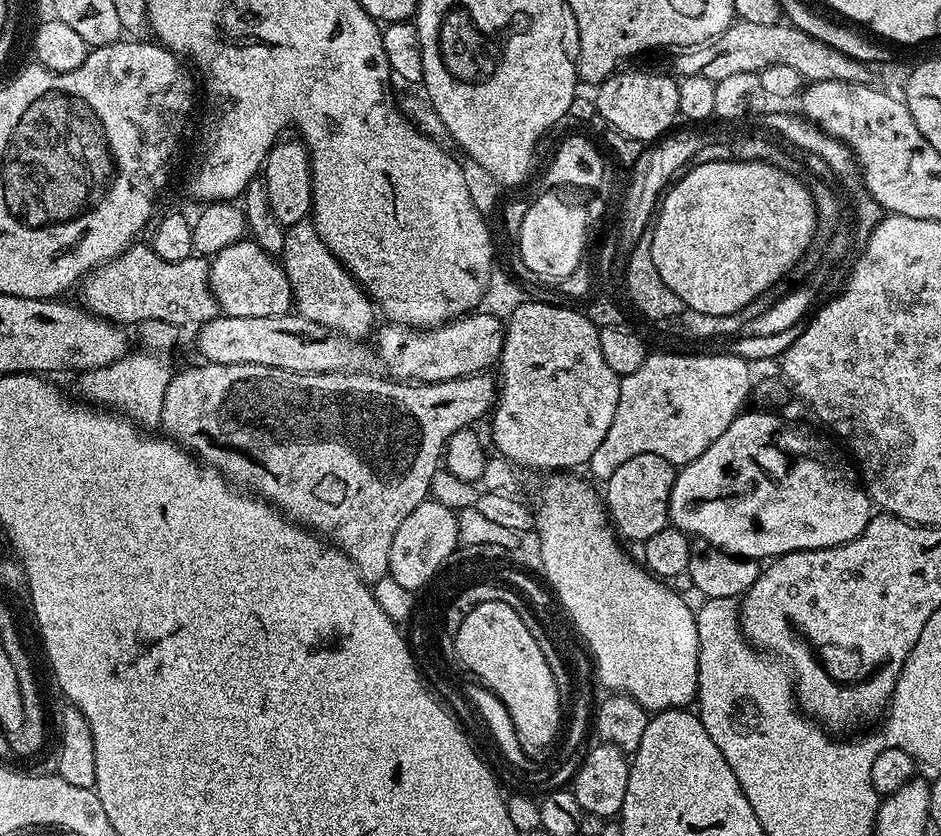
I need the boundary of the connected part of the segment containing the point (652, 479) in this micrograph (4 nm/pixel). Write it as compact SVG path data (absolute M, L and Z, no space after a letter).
M634 454L630 462L622 462L622 466L610 474L602 488L602 499L615 531L625 541L642 542L650 538L650 534L658 534L658 530L669 527L668 503L676 474L677 469L671 462L658 458L658 454Z

